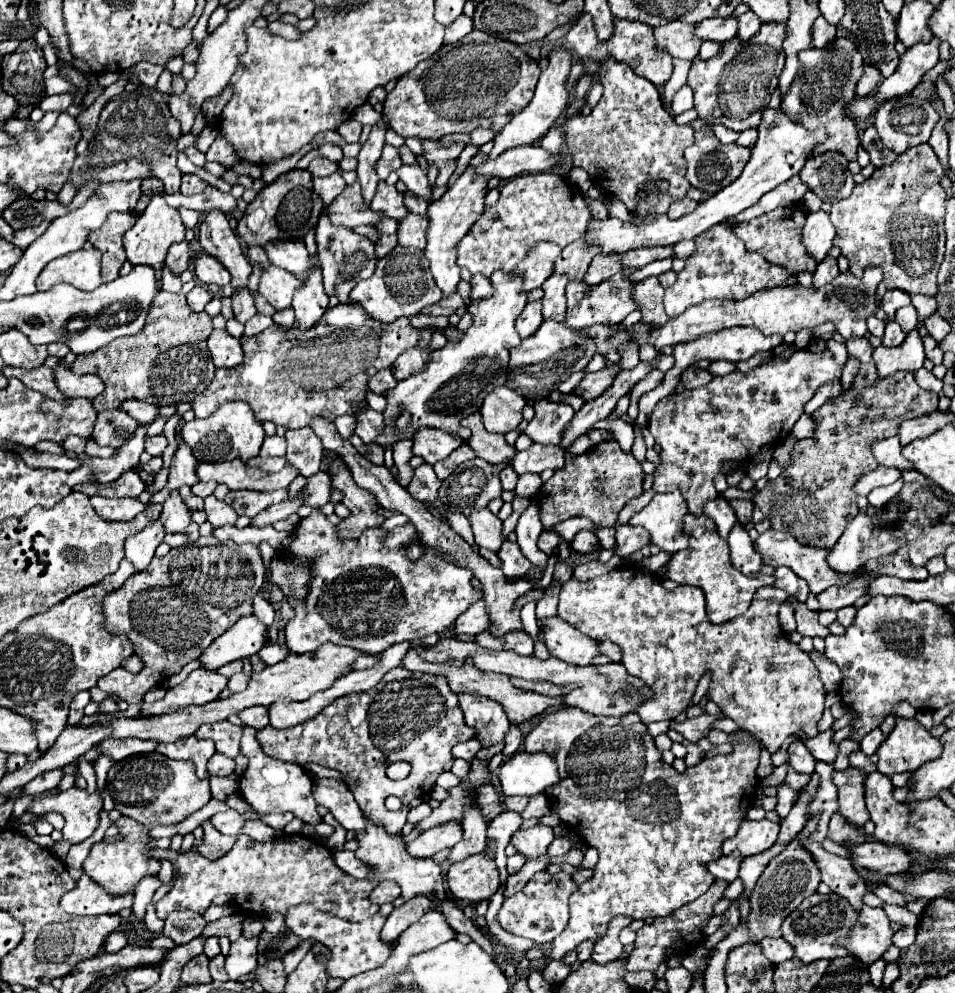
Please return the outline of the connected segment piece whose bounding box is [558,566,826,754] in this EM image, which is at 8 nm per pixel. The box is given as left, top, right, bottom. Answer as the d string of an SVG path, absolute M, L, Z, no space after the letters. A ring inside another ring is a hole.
M632 566L614 568L608 574L602 574L594 580L578 582L568 580L562 584L558 614L578 628L582 634L590 636L592 640L610 640L620 646L630 676L638 676L646 682L646 686L654 692L650 700L636 708L636 714L644 720L644 724L658 722L658 720L674 720L688 708L688 702L694 694L694 688L700 676L706 670L712 674L710 688L706 692L708 700L716 702L718 708L738 724L740 730L750 732L760 740L760 744L774 754L784 738L796 732L804 732L808 736L818 736L818 720L824 712L824 686L820 684L816 664L810 660L806 652L802 652L796 644L784 638L780 622L778 622L778 608L782 602L788 602L798 608L798 600L788 596L784 590L774 586L762 586L754 598L746 614L730 620L728 624L710 624L706 615L706 601L704 592L692 586L678 586L676 590L666 590L660 578L648 570L638 570Z

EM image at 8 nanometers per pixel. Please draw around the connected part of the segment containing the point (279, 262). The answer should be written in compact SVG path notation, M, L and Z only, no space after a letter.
M276 240L276 242L266 244L264 250L270 264L280 266L292 272L294 276L304 278L304 274L308 274L308 270L312 268L310 254L302 240Z

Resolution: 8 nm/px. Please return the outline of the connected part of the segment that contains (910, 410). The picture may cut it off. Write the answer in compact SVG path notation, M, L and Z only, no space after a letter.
M866 338L846 340L846 348L848 348L848 356L852 356L860 362L860 370L854 378L854 384L848 388L846 394L832 398L830 402L826 402L812 414L812 418L818 424L814 436L808 440L796 442L792 448L792 454L790 454L790 464L782 470L782 474L776 480L766 482L766 486L762 490L754 490L754 504L766 514L766 518L770 518L770 524L774 530L792 534L804 546L828 548L828 550L836 544L836 540L844 532L844 528L848 524L848 516L858 512L856 494L852 492L852 488L864 474L878 468L876 458L870 452L872 442L894 436L898 432L898 426L904 420L934 412L938 408L938 394L922 390L916 384L912 372L896 372L888 378L878 378L876 364L872 360L872 346Z

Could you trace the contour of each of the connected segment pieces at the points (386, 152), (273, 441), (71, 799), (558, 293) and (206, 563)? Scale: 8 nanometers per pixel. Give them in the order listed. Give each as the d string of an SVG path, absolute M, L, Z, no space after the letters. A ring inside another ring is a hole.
M386 144L384 150L382 150L380 160L378 160L374 166L376 166L376 168L374 168L376 174L378 174L382 180L386 180L390 172L394 172L394 170L398 170L398 168L402 166L402 160L400 160L400 156L398 156L398 150L396 150L394 146Z
M266 436L260 448L260 456L284 456L286 454L286 438L284 436Z
M76 786L58 796L48 796L28 806L28 812L34 816L46 812L62 814L66 820L62 840L70 844L80 844L94 834L100 822L100 810L102 810L102 796L98 792L90 796L86 790L80 790Z
M552 274L544 284L544 298L542 298L542 316L548 320L556 320L556 322L564 322L564 312L566 312L566 284L568 278L566 276L556 276Z
M200 536L194 544L172 548L166 556L154 558L144 572L136 572L132 578L128 578L118 590L110 592L102 604L104 628L110 634L124 634L134 644L134 652L144 662L144 668L133 674L119 667L108 676L104 676L104 680L100 680L98 686L108 688L128 704L140 704L148 688L180 672L180 668L196 660L212 644L212 640L216 640L230 626L234 626L236 620L252 614L252 600L260 592L264 584L264 576L266 576L266 568L262 564L260 548L256 544L246 544L246 546L238 546L232 542L222 544L214 536Z

